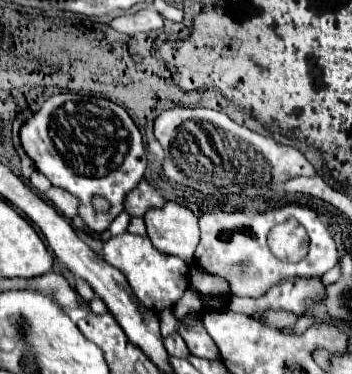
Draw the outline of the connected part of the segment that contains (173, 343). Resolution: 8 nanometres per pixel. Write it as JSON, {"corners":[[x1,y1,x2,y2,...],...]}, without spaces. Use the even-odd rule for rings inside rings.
{"corners":[[173,332,169,338,163,340,165,342,165,348,169,352,169,356,175,356,175,358,187,358,189,356,189,348,185,344,185,340,181,338,179,332]]}

